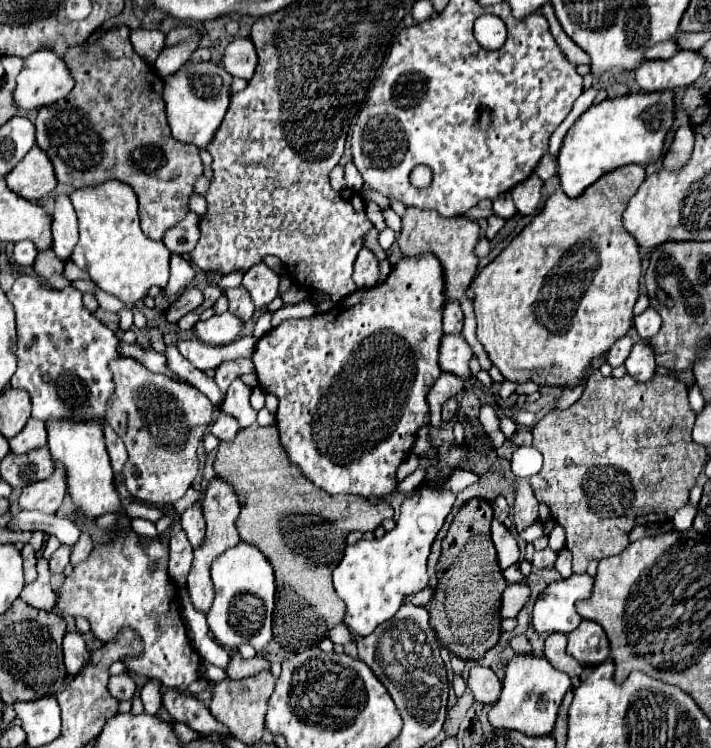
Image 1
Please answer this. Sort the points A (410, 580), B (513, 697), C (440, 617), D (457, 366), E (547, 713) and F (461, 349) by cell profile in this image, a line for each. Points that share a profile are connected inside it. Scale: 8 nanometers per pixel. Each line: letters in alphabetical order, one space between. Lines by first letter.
A
B E
C
D F

